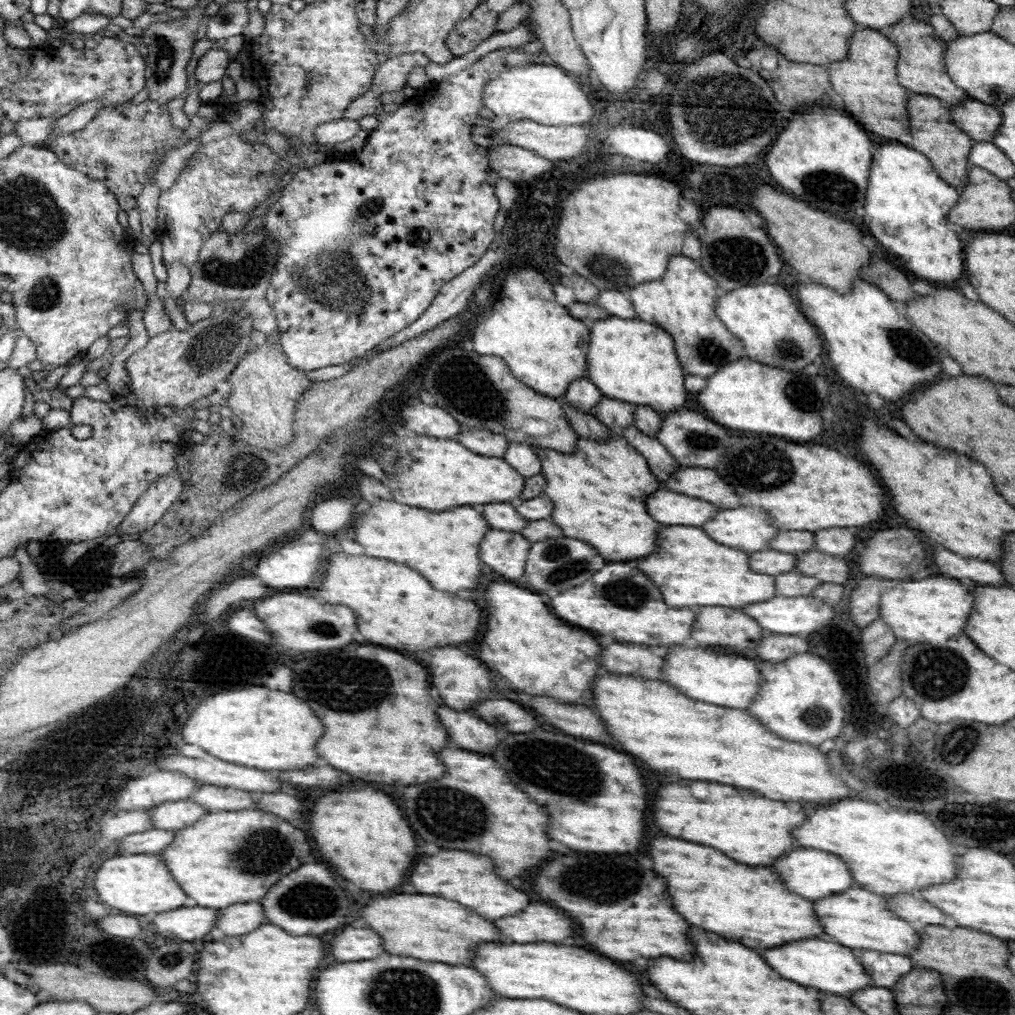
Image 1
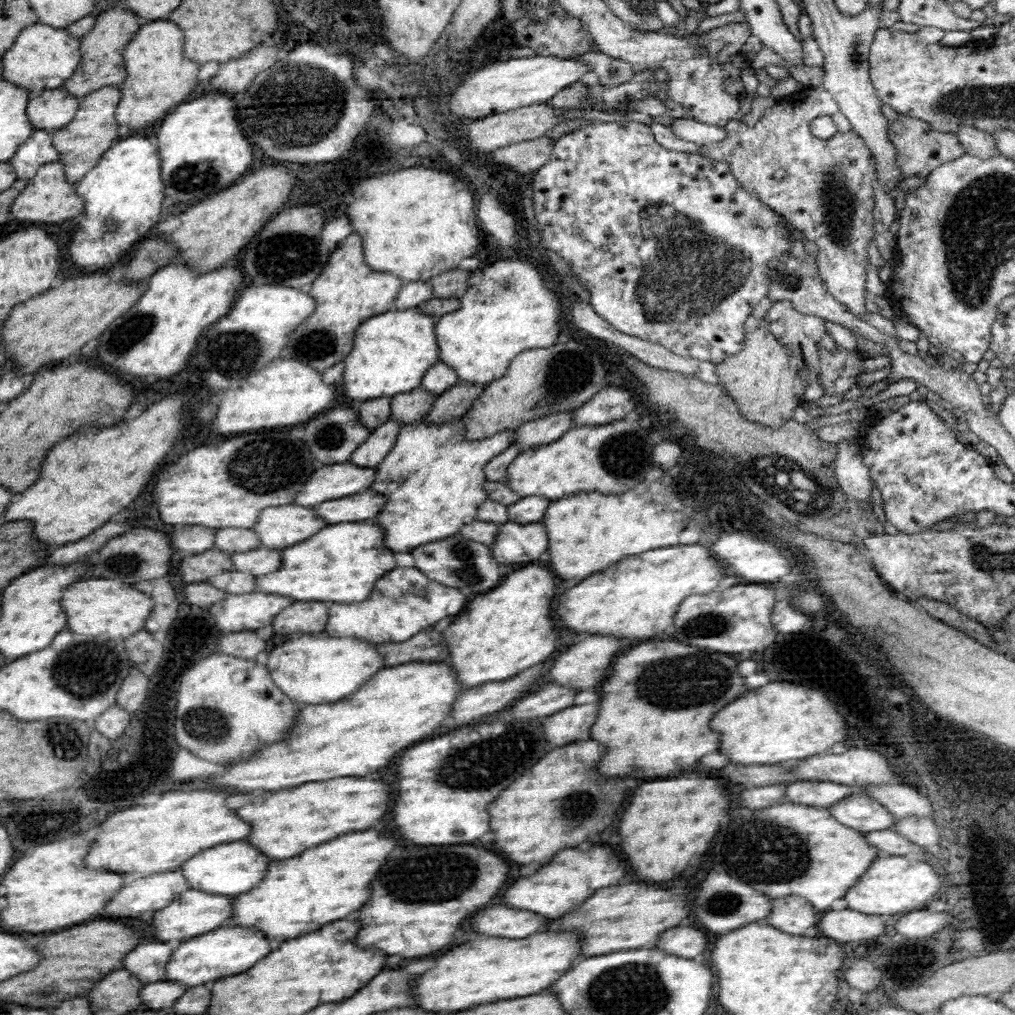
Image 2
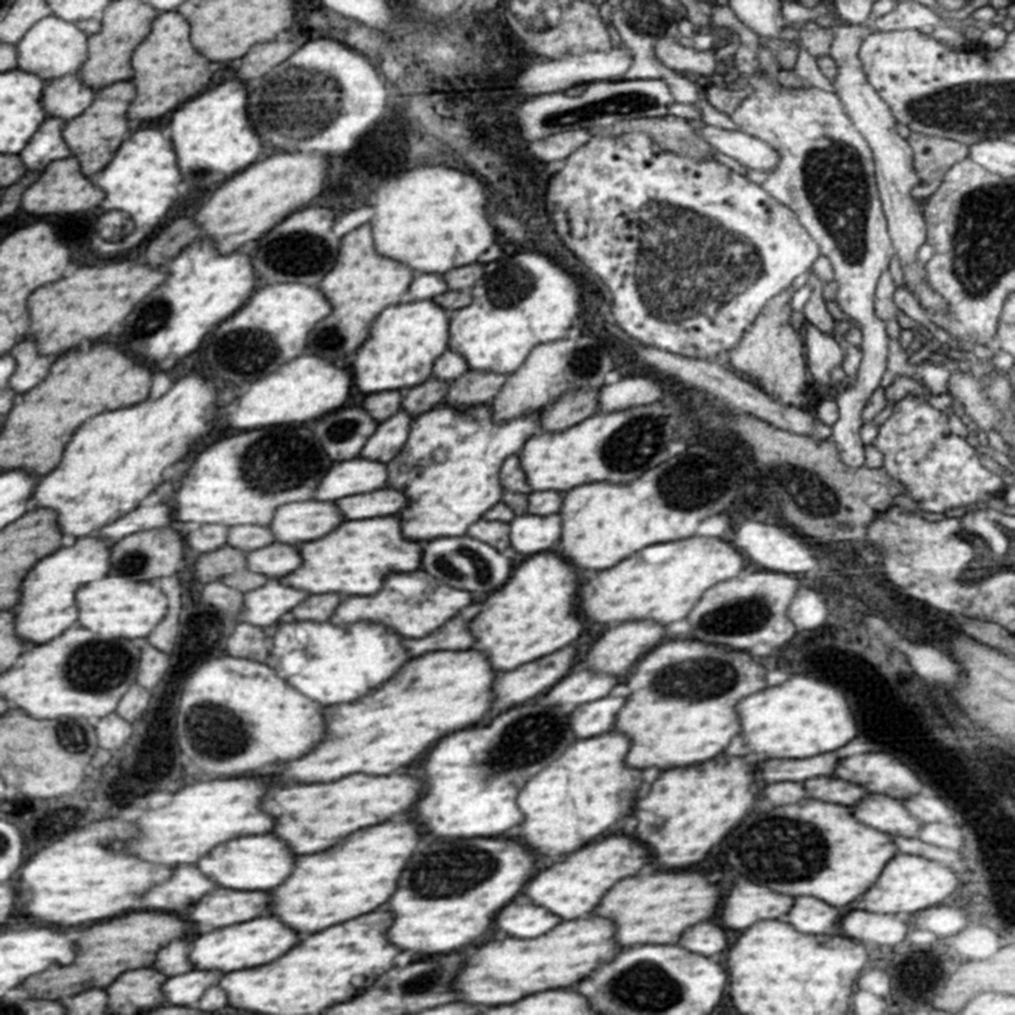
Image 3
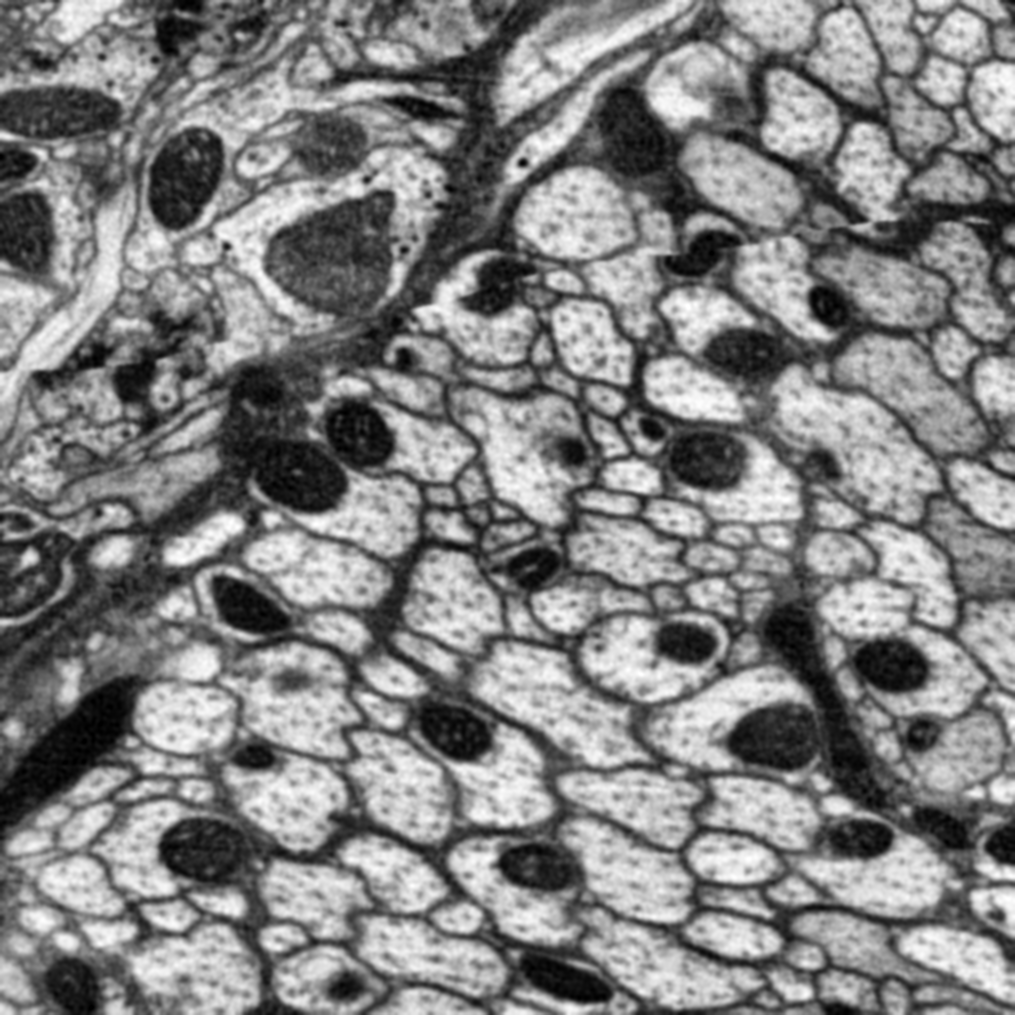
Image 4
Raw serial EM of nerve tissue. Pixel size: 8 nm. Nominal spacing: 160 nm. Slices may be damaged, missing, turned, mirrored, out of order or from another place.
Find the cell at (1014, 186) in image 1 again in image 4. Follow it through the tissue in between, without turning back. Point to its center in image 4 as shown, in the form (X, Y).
(1010, 159)

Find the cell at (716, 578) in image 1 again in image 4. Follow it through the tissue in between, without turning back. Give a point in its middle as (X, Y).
(631, 556)

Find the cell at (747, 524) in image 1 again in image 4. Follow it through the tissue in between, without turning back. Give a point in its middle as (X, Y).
(679, 520)

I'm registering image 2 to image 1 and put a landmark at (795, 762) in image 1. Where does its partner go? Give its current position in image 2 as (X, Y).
(219, 762)

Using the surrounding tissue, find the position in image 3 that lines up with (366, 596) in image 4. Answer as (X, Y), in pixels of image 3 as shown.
(636, 594)

